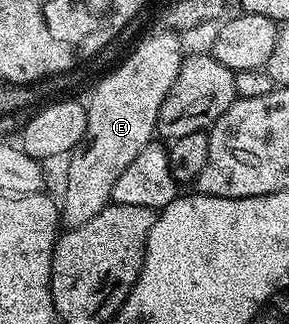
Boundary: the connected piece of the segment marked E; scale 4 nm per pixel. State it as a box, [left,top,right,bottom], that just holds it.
[62,31,184,228]

